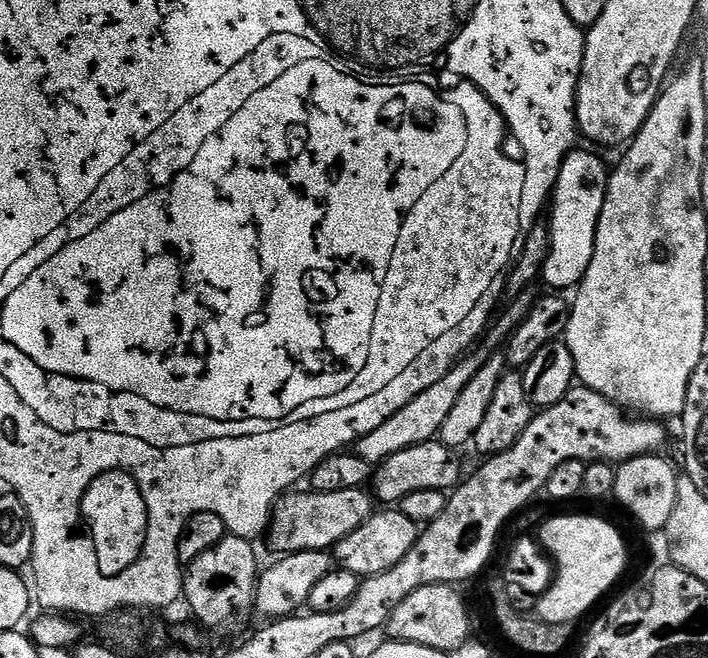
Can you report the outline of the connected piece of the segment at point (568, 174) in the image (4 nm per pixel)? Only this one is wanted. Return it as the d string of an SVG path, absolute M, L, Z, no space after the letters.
M571 149L563 160L550 197L548 225L551 250L541 272L541 281L552 287L549 289L558 292L573 289L585 276L593 257L597 220L605 202L609 175L607 166L605 168L594 153L586 150Z

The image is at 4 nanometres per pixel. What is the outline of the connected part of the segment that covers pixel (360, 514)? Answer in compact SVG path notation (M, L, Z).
M364 488L337 492L300 491L296 490L281 496L273 507L270 523L266 529L266 540L272 543L276 554L335 549L336 544L342 542L342 538L346 538L346 534L362 526L362 522L366 522L366 518L370 518L374 511L373 497Z

